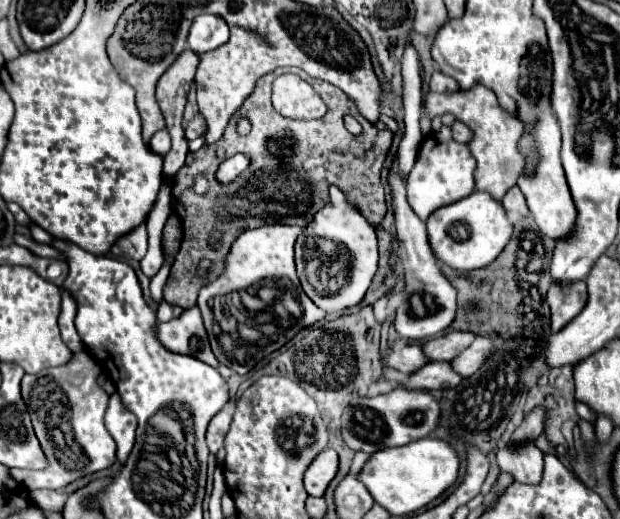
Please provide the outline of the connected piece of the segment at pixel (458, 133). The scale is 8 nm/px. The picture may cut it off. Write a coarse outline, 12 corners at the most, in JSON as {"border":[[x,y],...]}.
{"border":[[455,121],[451,125],[453,139],[465,143],[471,139],[469,127]]}

